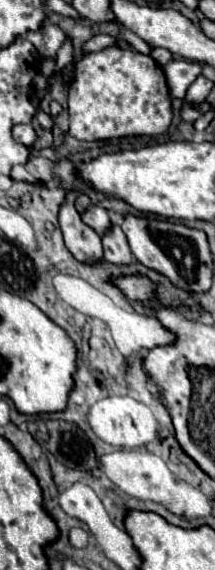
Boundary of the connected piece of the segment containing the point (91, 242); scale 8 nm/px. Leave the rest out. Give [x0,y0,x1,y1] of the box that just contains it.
[59,190,103,261]

